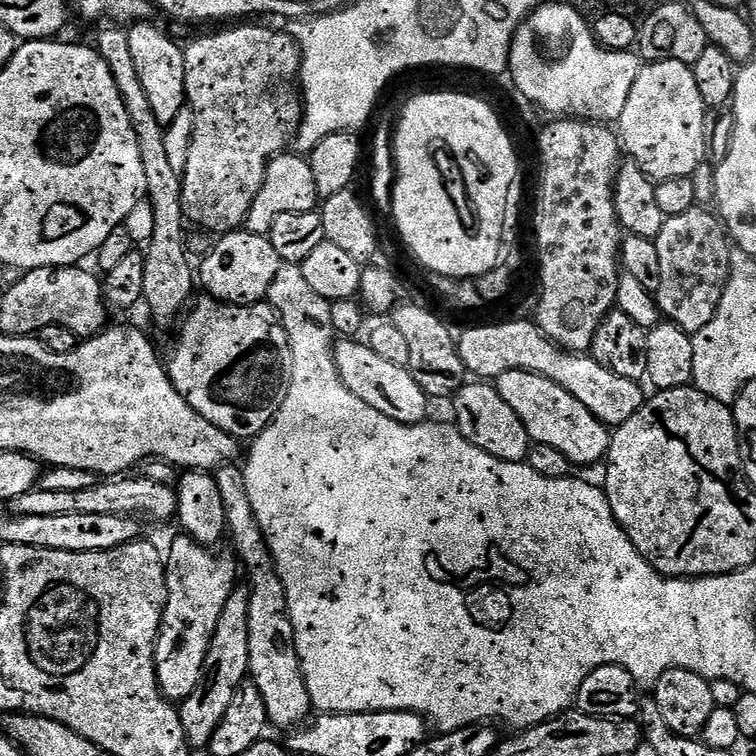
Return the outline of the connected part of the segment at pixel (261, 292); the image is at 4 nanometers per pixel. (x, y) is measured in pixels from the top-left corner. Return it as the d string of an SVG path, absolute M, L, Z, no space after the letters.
M247 230L225 232L219 237L220 240L208 252L208 257L198 264L198 284L204 287L209 297L213 300L221 300L223 304L258 304L267 297L270 286L282 267L282 261L278 250L269 242L267 236L259 236Z

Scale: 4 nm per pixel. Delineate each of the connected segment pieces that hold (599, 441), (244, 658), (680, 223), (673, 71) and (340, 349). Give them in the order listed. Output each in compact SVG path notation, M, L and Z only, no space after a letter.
M510 370L506 374L495 377L494 387L502 398L510 405L510 410L522 418L530 438L537 444L554 446L554 450L562 450L573 466L580 464L596 464L608 455L608 447L612 445L612 432L609 425L601 422L596 415L574 394L570 394L562 386L558 386L550 378L539 376L534 372Z
M244 586L233 588L230 598L226 598L226 606L222 606L222 615L218 617L218 626L206 654L202 678L194 694L190 694L179 705L182 730L188 735L188 746L193 750L207 749L214 730L218 730L218 722L226 718L226 710L230 710L230 702L234 702L234 690L238 690L238 686L245 683L249 675L249 611L249 589Z
M697 206L667 217L655 238L658 258L662 258L662 283L654 293L656 304L661 317L689 334L710 326L728 285L734 251L719 215L704 208Z
M657 60L643 65L634 78L630 98L626 98L626 110L622 110L618 121L618 135L623 151L630 155L631 163L637 164L653 181L666 178L693 176L698 166L706 160L706 109L702 94L698 94L698 82L694 82L691 67L673 60Z
M340 338L335 341L334 355L336 369L351 392L362 402L374 406L386 418L402 422L403 424L423 424L428 412L430 397L418 386L418 382L407 368L394 366L386 362L379 354L374 354L372 347L367 342L356 338Z

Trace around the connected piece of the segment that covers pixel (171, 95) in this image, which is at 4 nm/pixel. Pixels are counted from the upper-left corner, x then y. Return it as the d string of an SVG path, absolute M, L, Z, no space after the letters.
M136 22L127 29L130 42L131 57L134 58L134 67L138 72L138 79L142 82L144 93L150 101L151 109L158 118L158 122L167 126L178 118L180 112L185 111L188 95L186 94L186 58L184 57L184 48L176 45L162 29L156 25L156 22Z

